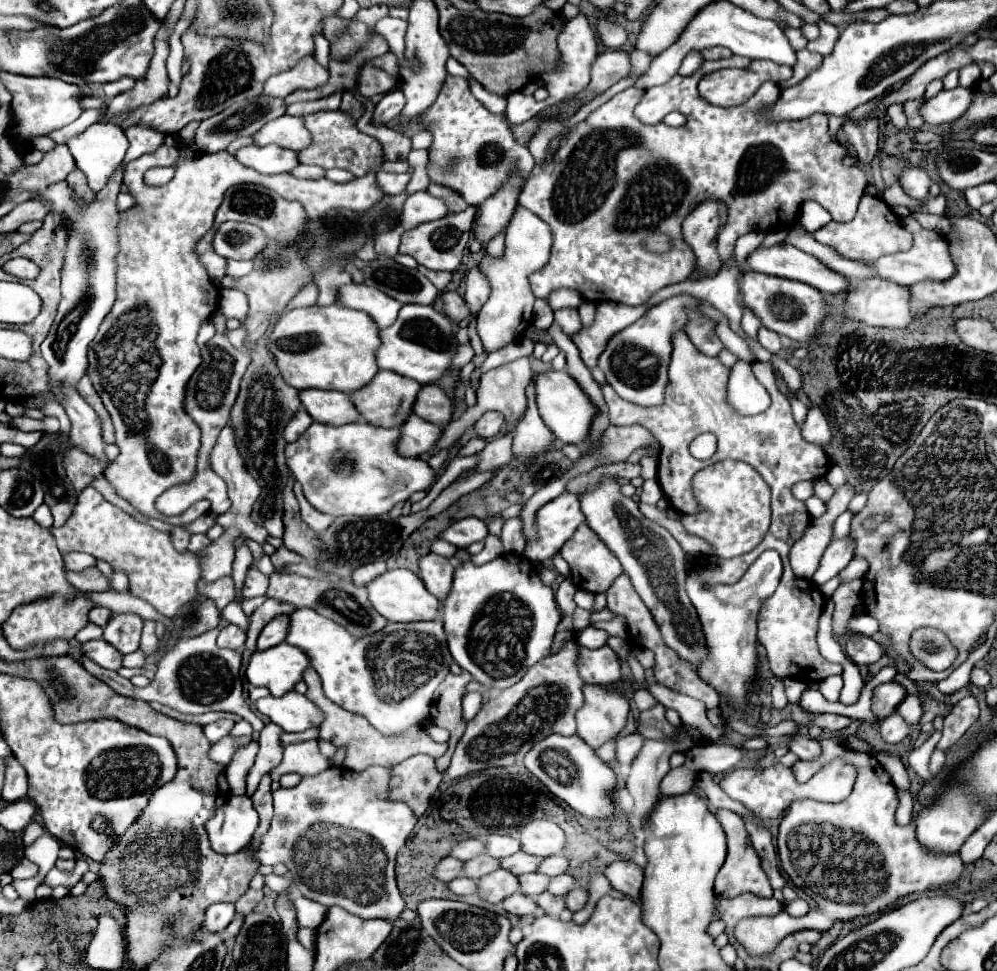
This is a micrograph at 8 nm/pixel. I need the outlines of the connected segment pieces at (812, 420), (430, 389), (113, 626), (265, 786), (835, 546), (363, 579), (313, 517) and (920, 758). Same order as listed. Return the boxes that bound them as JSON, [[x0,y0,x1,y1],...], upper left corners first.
[[803,407,831,447],[413,385,453,425],[103,613,143,655],[251,775,274,837],[813,537,853,585],[353,561,387,587],[293,483,335,531],[909,731,942,781]]

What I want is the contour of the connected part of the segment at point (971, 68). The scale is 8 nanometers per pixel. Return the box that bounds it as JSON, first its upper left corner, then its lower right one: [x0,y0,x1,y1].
[959,65,981,89]

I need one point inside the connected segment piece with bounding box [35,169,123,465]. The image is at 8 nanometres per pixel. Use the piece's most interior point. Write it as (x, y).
(89, 278)

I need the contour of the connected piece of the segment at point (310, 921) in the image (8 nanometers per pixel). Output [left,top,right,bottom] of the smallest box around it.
[291,895,327,929]

